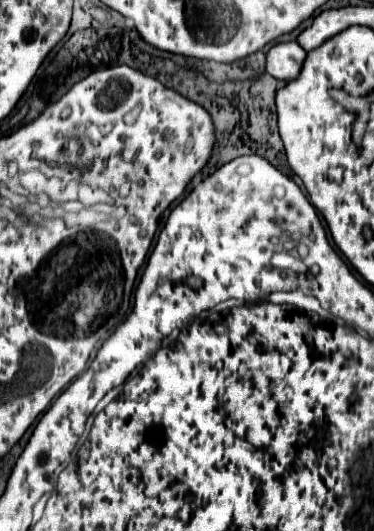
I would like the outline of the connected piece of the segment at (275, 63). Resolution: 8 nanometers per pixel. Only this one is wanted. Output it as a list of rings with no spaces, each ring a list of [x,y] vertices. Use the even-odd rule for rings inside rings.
[[[282,42],[270,48],[266,60],[266,72],[278,80],[290,82],[298,78],[302,64],[306,58],[306,50],[298,42]]]

